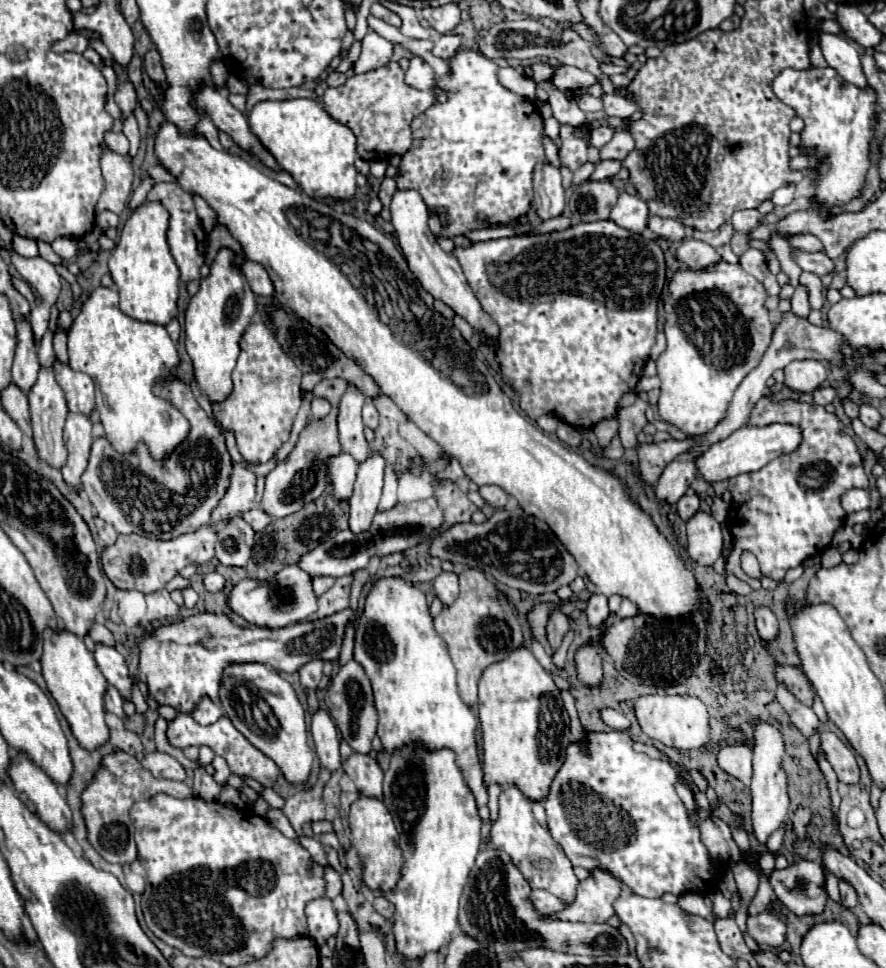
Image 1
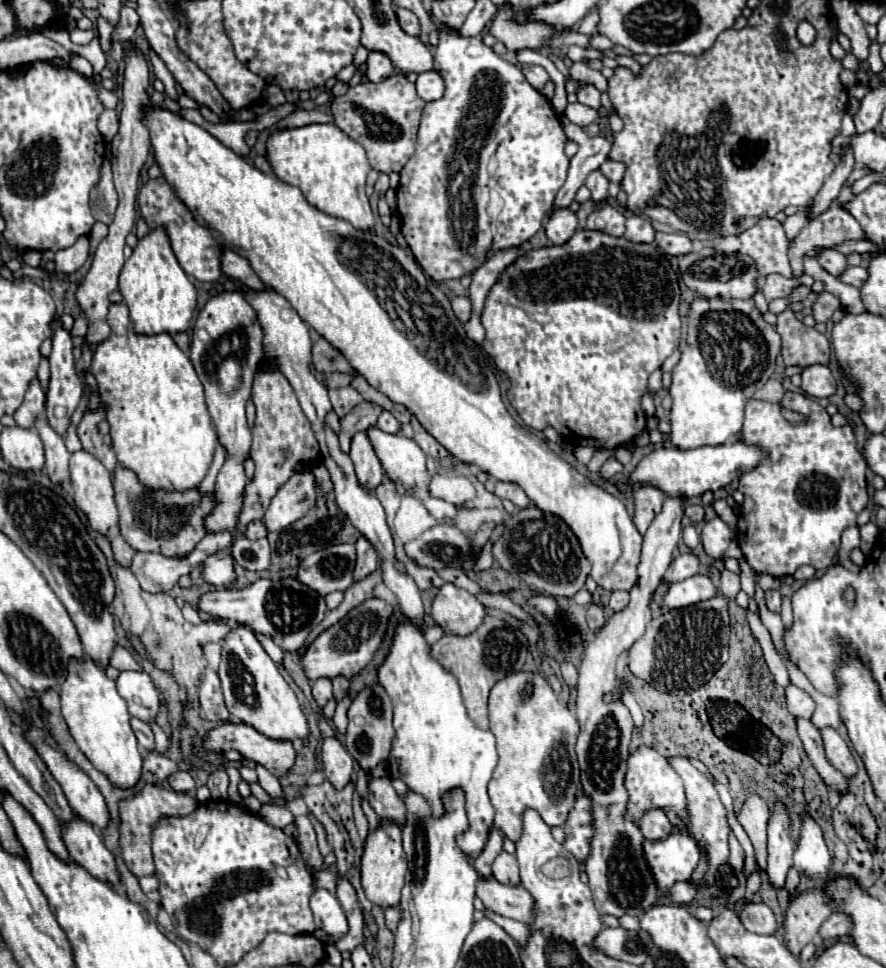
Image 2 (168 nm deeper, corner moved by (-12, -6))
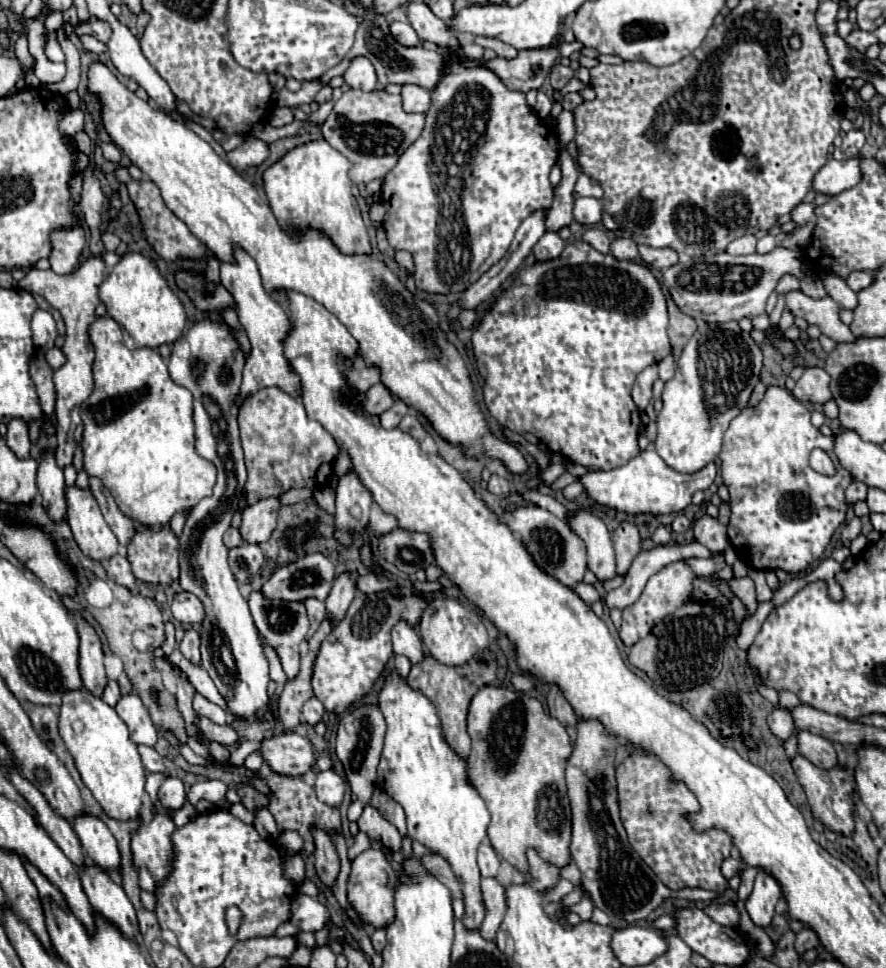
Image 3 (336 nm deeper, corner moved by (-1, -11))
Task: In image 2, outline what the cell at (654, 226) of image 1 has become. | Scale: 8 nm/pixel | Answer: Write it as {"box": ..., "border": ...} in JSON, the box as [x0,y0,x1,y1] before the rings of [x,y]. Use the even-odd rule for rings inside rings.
{"box":[656,233,692,255],"border":[[[656,233],[656,245],[668,255],[686,255],[692,251],[692,241],[684,233]]]}

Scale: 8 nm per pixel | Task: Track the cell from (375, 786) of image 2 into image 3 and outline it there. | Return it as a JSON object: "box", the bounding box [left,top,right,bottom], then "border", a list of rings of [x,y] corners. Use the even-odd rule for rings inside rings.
{"box":[357,806,401,852],"border":[[[365,806],[361,818],[357,820],[359,830],[369,836],[371,842],[381,842],[391,852],[401,850],[401,836],[393,824],[389,824],[373,806]]]}

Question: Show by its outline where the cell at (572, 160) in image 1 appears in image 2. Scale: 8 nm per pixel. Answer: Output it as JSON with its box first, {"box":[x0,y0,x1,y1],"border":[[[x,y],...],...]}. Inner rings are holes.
{"box":[586,169,608,203],"border":[[[600,169],[592,171],[586,179],[586,187],[592,191],[592,201],[602,203],[608,197],[608,179],[602,175]]]}

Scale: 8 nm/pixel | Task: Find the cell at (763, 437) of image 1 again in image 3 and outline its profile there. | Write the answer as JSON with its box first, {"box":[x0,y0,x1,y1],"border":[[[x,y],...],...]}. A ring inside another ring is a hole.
{"box":[577,448,717,516],"border":[[[647,448],[625,466],[607,472],[587,472],[577,480],[583,484],[585,494],[597,504],[615,508],[617,512],[625,512],[629,516],[637,516],[637,514],[681,512],[685,506],[691,504],[691,498],[697,490],[707,490],[713,484],[715,472],[717,472],[715,464],[707,464],[701,472],[695,474],[673,472],[653,448]]]}

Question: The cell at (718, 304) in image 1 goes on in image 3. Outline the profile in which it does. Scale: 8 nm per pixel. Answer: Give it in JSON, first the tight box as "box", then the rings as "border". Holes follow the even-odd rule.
{"box":[655,322,763,474],"border":[[[737,322],[709,324],[707,328],[709,328],[707,334],[693,334],[693,338],[683,348],[673,380],[665,382],[665,390],[661,396],[663,408],[657,414],[655,450],[669,468],[681,474],[699,472],[703,466],[707,466],[719,456],[723,434],[729,428],[731,420],[737,418],[739,412],[747,406],[749,396],[755,384],[759,382],[759,372],[761,372],[763,354],[759,346],[751,340],[751,336],[737,326]]]}

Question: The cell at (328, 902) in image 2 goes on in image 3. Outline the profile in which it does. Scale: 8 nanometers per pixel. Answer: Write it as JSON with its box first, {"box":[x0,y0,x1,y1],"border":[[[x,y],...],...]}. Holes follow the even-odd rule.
{"box":[291,894,329,932],"border":[[[297,894],[291,902],[291,924],[297,924],[303,932],[315,932],[325,926],[329,920],[329,910],[311,896]]]}

